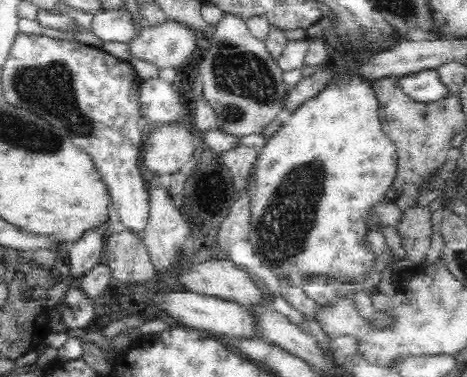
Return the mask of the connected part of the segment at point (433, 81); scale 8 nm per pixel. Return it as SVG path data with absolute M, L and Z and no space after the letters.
M421 70L416 74L406 75L397 79L399 87L415 101L436 102L448 96L446 87L440 84L436 71Z

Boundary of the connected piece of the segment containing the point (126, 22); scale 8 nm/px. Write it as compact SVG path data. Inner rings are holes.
M114 10L98 13L91 22L91 30L102 43L128 43L135 36L130 14Z

